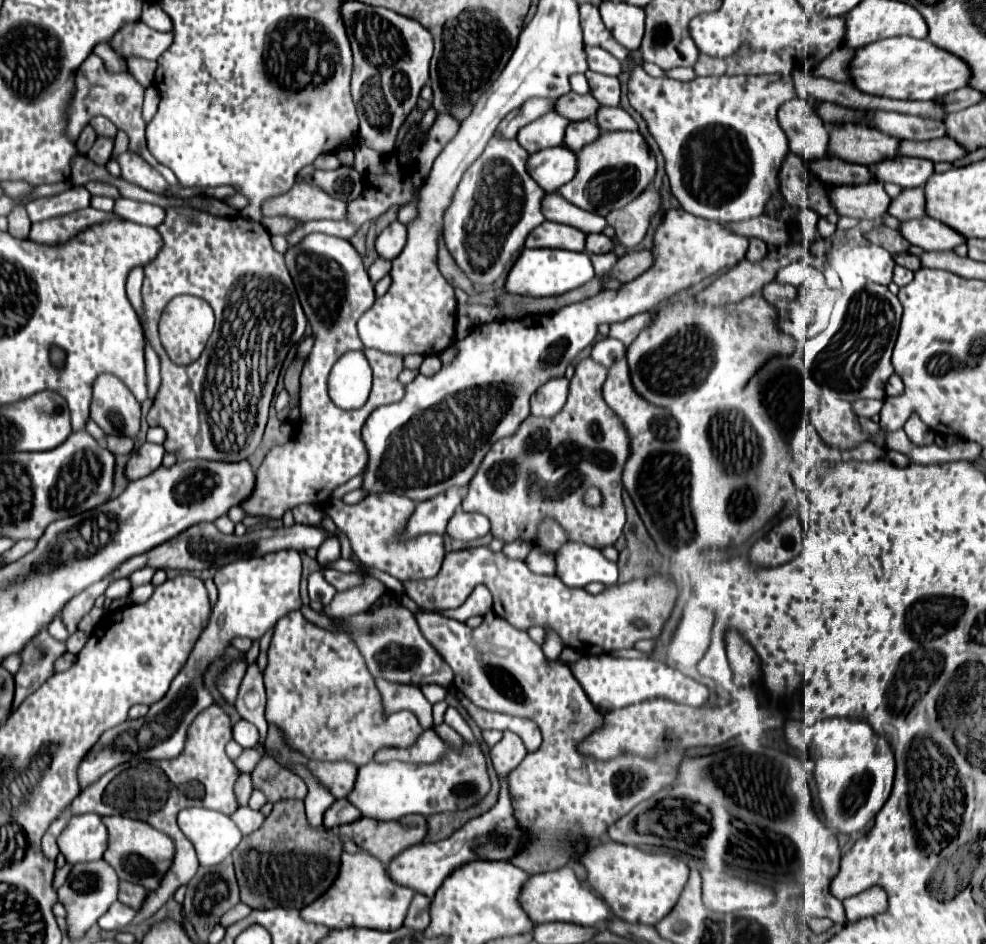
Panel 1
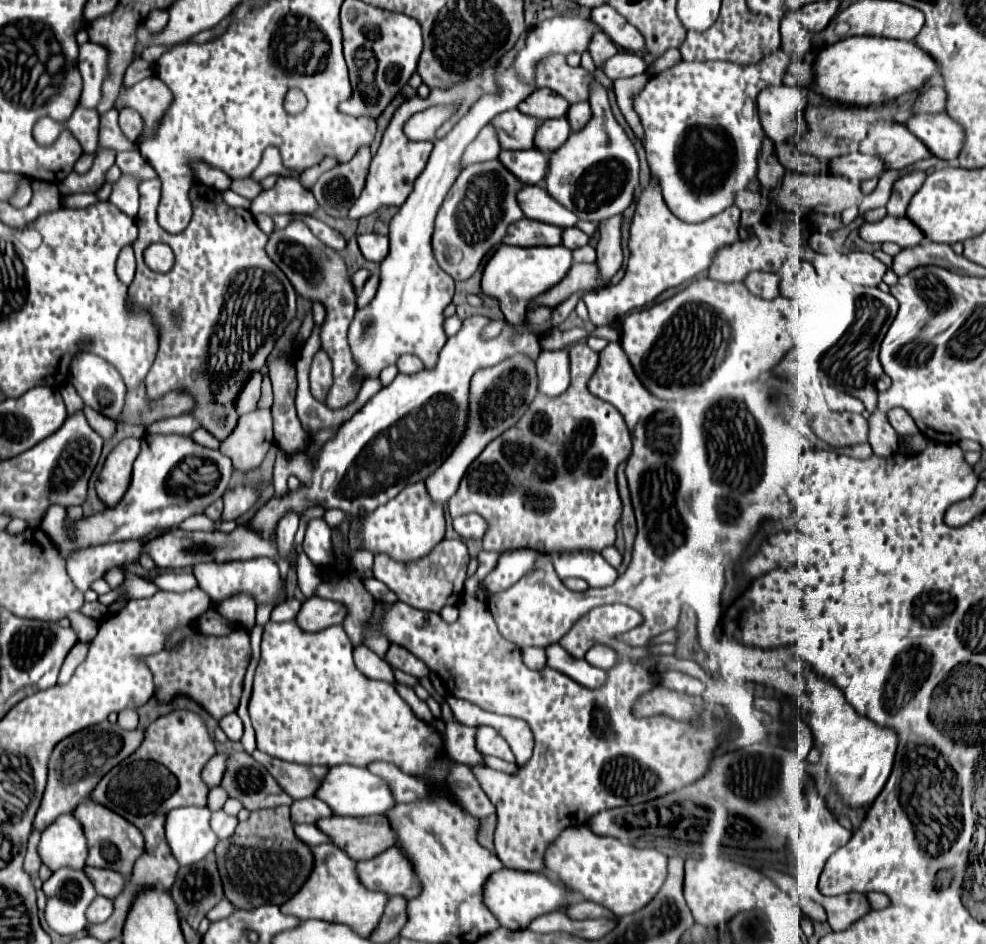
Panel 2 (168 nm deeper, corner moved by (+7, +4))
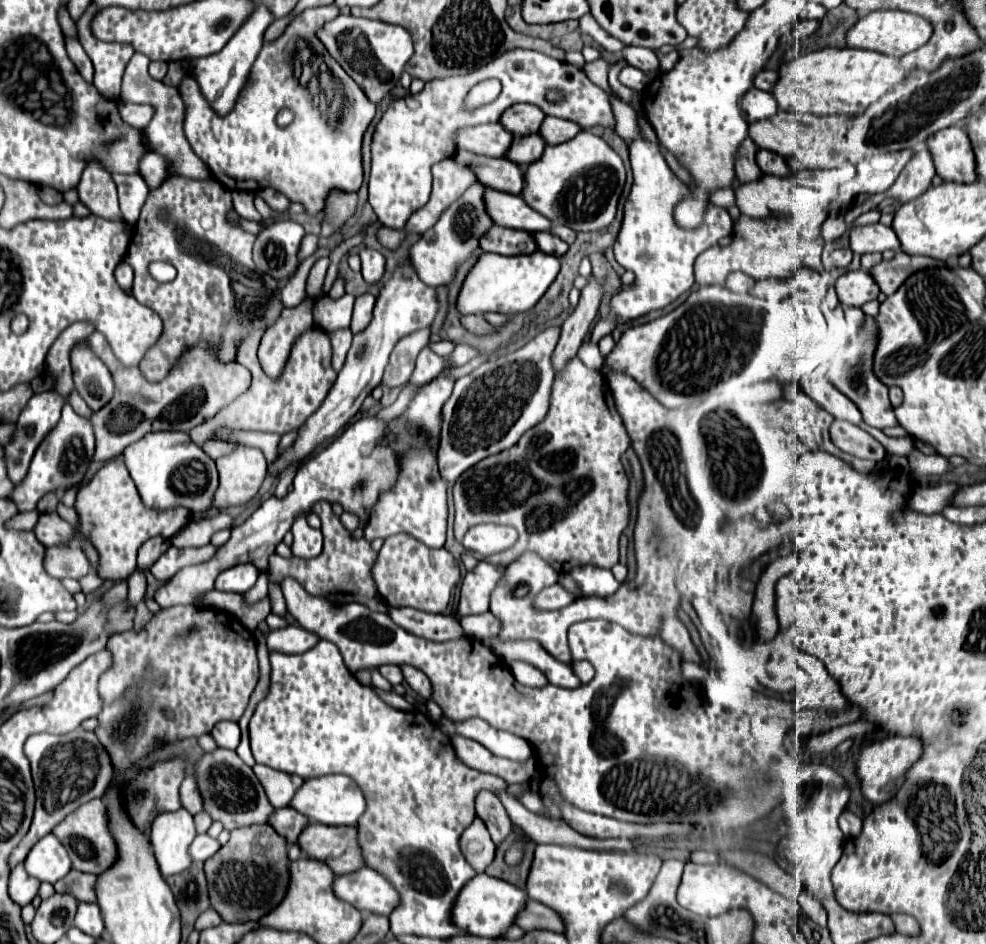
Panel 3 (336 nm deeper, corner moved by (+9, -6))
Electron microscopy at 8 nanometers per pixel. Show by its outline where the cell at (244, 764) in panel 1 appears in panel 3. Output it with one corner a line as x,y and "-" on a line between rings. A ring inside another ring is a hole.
190,774
184,782
182,782
182,806
190,812
190,814
198,814
202,808
204,808
204,800
202,800
202,794
198,790
198,782
196,782
196,776

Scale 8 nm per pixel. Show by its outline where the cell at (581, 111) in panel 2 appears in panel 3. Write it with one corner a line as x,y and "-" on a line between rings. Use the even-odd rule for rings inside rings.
546,118
546,124
542,124
542,136
550,140
550,144
562,144
568,142
578,134
580,126
572,120
564,118

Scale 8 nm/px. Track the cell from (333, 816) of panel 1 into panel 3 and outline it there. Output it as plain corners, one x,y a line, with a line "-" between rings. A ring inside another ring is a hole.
282,808
282,810
276,810
274,816
270,816
268,824
276,832
280,832
280,836
284,836
290,844
294,844
294,842
298,842
300,832
308,826
308,818
302,816
294,808

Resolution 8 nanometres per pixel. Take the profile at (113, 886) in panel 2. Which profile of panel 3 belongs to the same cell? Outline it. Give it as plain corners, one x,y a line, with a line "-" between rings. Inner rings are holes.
72,870
70,876
64,876
62,880
58,880
58,884
54,884
54,888
58,892
72,894
80,902
96,902
96,880
98,880
98,876
94,876
94,874
84,874
84,872

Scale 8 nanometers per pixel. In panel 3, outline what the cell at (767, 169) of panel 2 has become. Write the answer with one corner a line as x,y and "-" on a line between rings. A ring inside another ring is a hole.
746,138
742,142
742,152
738,152
738,166
736,166
736,176
742,184
760,180
764,176
756,164
756,152
758,152
758,146
754,144
754,140

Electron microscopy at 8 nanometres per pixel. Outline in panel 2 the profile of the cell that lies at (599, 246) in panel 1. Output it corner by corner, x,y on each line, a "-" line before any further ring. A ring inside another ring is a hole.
574,226
572,228
564,228
564,242
562,244
566,248
570,248
570,250
576,250
576,248
588,244
588,236
582,230
574,228

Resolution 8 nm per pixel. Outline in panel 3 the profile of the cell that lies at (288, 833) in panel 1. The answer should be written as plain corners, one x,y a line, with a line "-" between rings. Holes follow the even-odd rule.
254,824
230,832
230,840
206,860
210,904
226,922
260,920
286,896
290,884
286,840
270,824

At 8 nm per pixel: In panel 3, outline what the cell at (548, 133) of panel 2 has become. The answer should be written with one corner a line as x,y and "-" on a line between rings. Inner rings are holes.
530,134
530,136
518,136
518,140
514,140
514,148
510,150
510,160
518,160
518,164
522,166
530,166
532,162
540,160
544,148
548,146
548,142
544,140
542,134

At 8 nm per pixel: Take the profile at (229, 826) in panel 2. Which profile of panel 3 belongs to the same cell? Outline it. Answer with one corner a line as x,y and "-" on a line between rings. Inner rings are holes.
198,834
194,838
194,844
190,846
190,854
194,856
194,860
208,860
210,856
214,856
220,850
220,842
208,834

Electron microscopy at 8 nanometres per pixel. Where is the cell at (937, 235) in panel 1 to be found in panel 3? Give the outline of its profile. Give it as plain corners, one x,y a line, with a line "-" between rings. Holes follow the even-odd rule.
870,224
850,230
850,248
856,254
872,254
884,250
900,250
900,240
890,226
884,224

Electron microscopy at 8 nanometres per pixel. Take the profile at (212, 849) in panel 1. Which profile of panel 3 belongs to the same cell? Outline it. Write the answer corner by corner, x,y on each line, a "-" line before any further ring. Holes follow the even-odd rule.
180,808
178,812
166,812
154,820
150,840
164,878
180,874
192,866
192,856
188,848
194,838
194,816
184,808

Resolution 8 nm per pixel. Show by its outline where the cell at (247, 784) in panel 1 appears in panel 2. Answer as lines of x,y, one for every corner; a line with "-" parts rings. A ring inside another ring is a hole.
216,786
216,788
212,788
210,792
208,792
208,810
210,812
216,812
216,810
220,810
222,808
222,804
226,802
226,792
220,788
220,786

